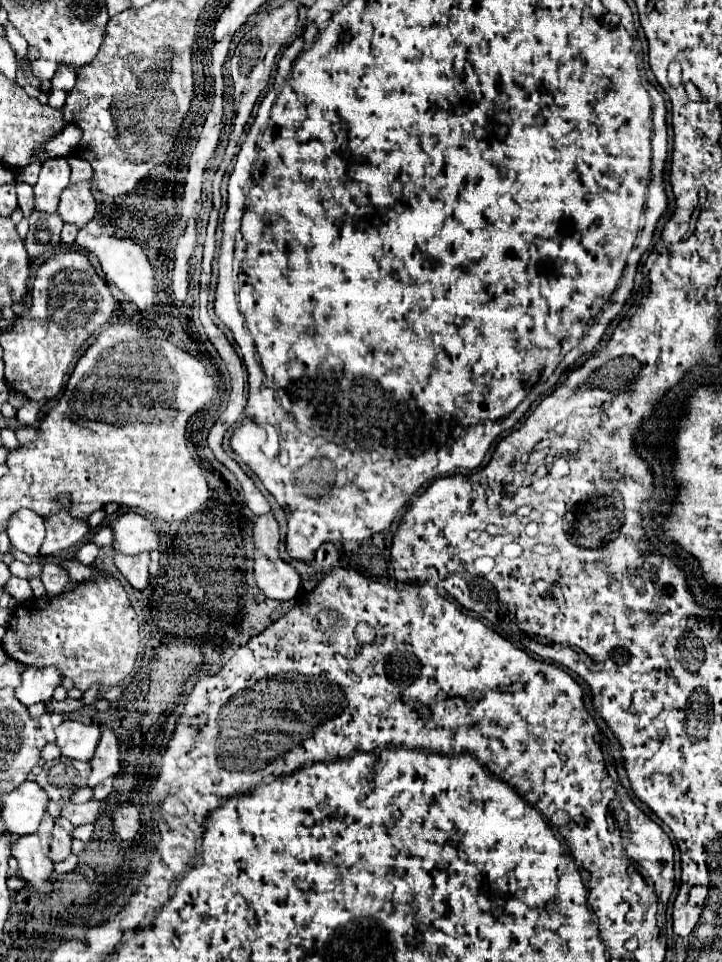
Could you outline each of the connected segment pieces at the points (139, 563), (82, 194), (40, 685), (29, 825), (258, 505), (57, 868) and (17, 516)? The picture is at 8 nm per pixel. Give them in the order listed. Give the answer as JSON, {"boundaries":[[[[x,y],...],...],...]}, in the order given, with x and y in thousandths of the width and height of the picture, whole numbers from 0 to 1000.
{"boundaries":[[[[161,573],[158,577],[158,585],[166,591],[166,596],[177,602],[177,606],[186,612],[199,612],[205,608],[205,587],[208,587],[208,575],[197,575],[197,577],[172,577],[166,573]]],[[[111,188],[94,192],[86,199],[86,207],[80,213],[80,223],[91,232],[102,232],[105,236],[116,236],[133,223],[133,209],[127,199],[127,188]]],[[[36,691],[30,700],[30,712],[22,716],[22,725],[42,735],[53,729],[69,729],[80,712],[86,712],[89,702],[78,693],[50,693]]],[[[36,812],[14,826],[6,826],[3,833],[3,849],[8,853],[8,864],[19,868],[42,868],[53,864],[69,828],[50,812]]],[[[316,475],[313,479],[307,479],[307,481],[332,498],[332,502],[335,502],[335,506],[338,506],[338,523],[346,527],[346,531],[349,531],[352,535],[366,535],[366,533],[371,533],[371,531],[374,531],[374,523],[371,523],[368,517],[357,510],[357,506],[352,504],[349,496],[346,496],[327,479],[321,479],[319,475]]],[[[98,888],[89,895],[75,898],[75,905],[78,910],[93,907],[105,902],[108,891]]],[[[28,529],[14,537],[8,554],[17,569],[47,579],[61,562],[61,540],[42,529]]]]}

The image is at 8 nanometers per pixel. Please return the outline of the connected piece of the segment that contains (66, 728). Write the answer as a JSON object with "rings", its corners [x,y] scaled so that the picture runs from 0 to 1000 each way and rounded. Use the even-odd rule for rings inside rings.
{"rings":[[[89,749],[80,756],[78,774],[83,777],[89,787],[125,791],[139,770],[139,758],[133,754],[116,754],[111,749]]]}

